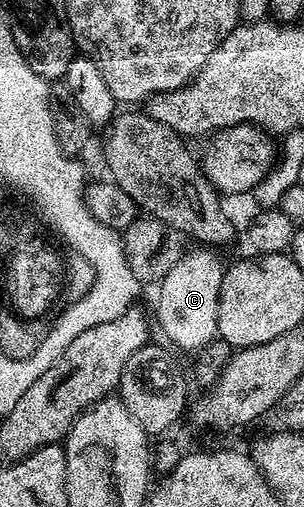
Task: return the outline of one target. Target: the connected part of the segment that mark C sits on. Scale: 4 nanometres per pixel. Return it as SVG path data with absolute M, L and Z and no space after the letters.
M195 248L188 249L177 264L161 282L158 283L159 289L159 326L163 329L163 334L168 338L168 343L176 342L183 350L202 351L211 342L216 340L219 333L217 324L217 308L219 307L219 293L221 292L221 280L225 269L224 263L219 263L219 258L212 249Z

